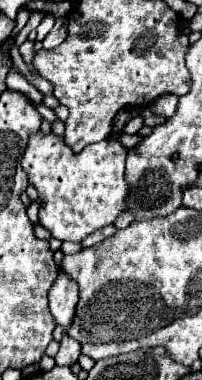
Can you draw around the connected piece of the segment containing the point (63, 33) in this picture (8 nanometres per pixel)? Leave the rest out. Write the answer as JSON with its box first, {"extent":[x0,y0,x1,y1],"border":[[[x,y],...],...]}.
{"extent":[42,17,68,50],"border":[[[59,17],[55,19],[55,24],[52,30],[44,38],[42,44],[43,49],[49,50],[57,47],[62,43],[68,35],[67,32],[67,18]]]}

